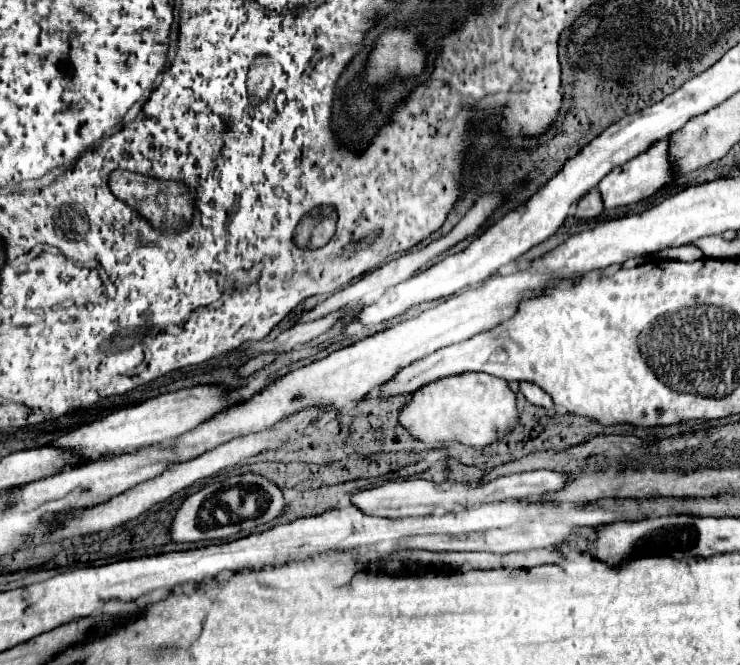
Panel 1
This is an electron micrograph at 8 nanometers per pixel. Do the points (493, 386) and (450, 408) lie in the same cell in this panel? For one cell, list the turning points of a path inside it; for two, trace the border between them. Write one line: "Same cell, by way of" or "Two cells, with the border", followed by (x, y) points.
Same cell, by way of (474, 406)

